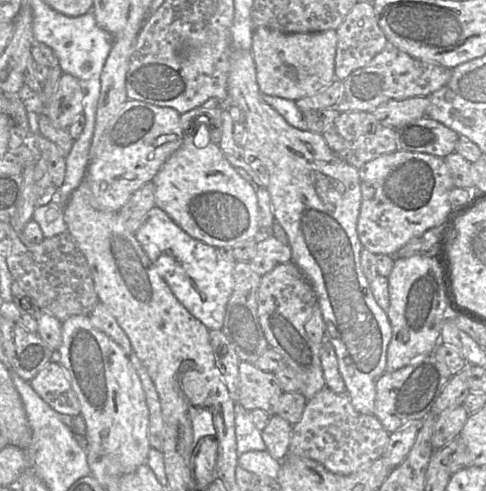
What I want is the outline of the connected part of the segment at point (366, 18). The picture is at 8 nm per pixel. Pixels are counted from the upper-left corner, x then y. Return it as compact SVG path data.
M359 1L335 30L337 49L335 56L335 80L345 80L353 71L366 66L388 44L388 40L379 27L373 4Z

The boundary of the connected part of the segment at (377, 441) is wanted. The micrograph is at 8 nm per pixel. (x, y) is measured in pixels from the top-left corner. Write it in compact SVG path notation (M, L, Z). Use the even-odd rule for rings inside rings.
M324 388L307 400L301 419L292 425L288 454L305 457L338 475L350 475L380 458L389 433L374 414L357 412L346 394Z

